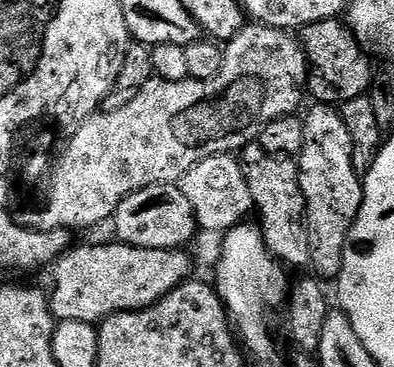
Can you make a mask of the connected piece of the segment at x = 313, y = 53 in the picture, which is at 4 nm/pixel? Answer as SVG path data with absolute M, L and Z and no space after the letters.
M341 19L310 24L301 29L300 39L306 51L308 92L317 103L341 106L369 93L376 75L375 69L370 69L371 57Z

